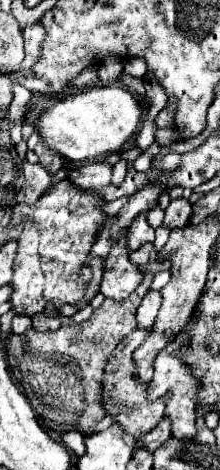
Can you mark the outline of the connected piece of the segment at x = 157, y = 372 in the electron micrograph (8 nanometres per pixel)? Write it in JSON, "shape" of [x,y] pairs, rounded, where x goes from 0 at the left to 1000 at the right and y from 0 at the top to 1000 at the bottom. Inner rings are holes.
{"shape":[[[823,709],[786,730],[768,730],[741,751],[705,764],[695,777],[695,806],[668,819],[668,849],[714,853],[750,840],[768,840],[768,853],[750,857],[750,887],[777,896],[777,930],[795,934],[877,934],[886,930],[886,845],[905,836],[905,806],[868,802],[850,781],[814,768],[823,738],[859,730],[859,717]]]}

